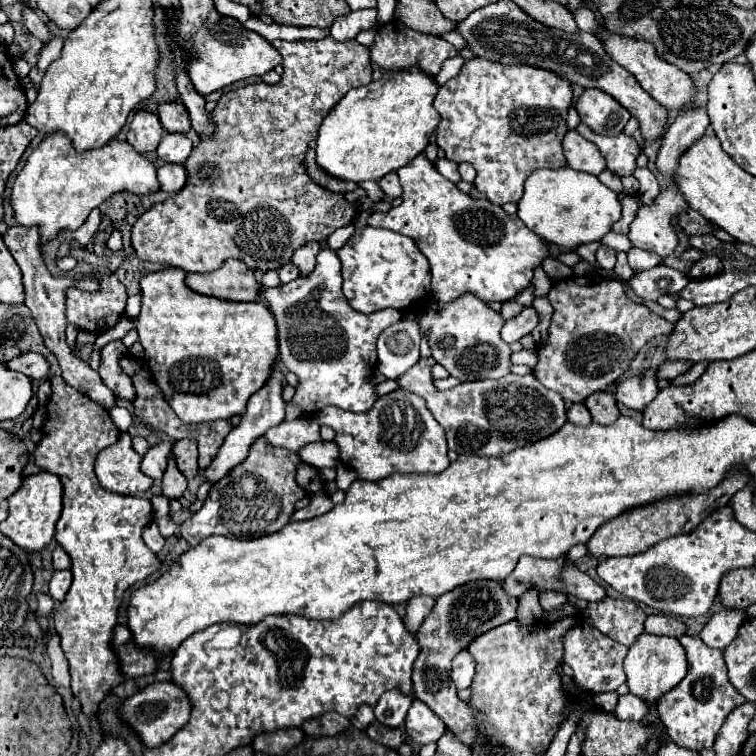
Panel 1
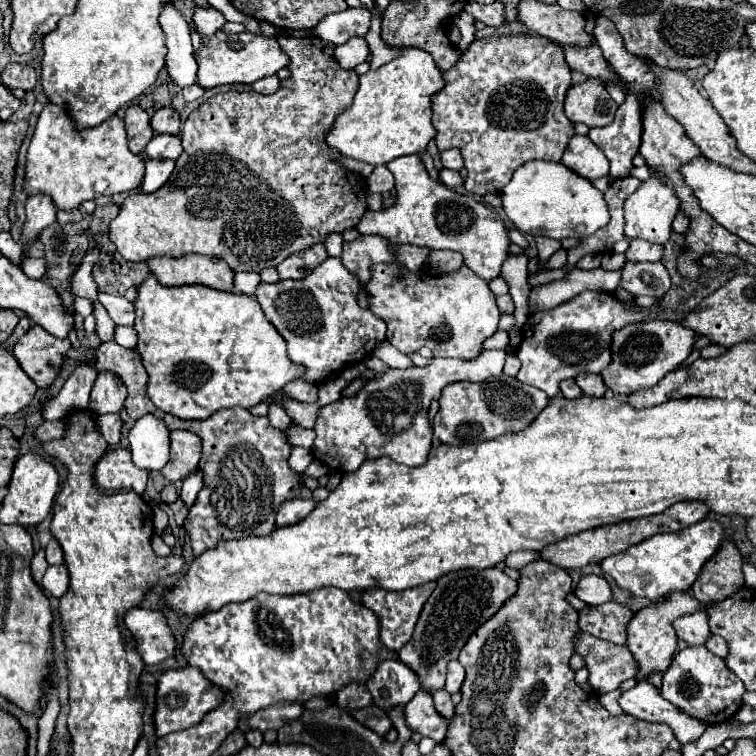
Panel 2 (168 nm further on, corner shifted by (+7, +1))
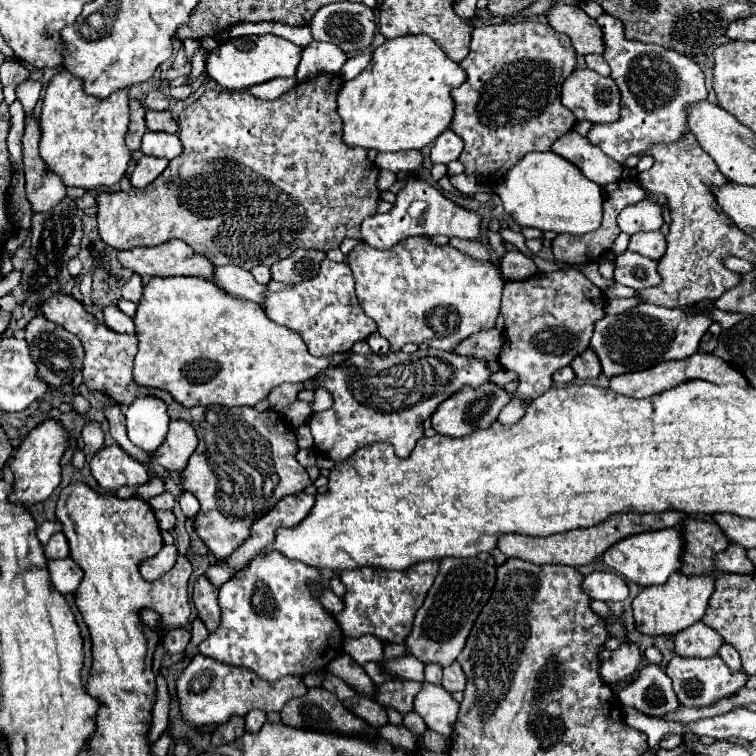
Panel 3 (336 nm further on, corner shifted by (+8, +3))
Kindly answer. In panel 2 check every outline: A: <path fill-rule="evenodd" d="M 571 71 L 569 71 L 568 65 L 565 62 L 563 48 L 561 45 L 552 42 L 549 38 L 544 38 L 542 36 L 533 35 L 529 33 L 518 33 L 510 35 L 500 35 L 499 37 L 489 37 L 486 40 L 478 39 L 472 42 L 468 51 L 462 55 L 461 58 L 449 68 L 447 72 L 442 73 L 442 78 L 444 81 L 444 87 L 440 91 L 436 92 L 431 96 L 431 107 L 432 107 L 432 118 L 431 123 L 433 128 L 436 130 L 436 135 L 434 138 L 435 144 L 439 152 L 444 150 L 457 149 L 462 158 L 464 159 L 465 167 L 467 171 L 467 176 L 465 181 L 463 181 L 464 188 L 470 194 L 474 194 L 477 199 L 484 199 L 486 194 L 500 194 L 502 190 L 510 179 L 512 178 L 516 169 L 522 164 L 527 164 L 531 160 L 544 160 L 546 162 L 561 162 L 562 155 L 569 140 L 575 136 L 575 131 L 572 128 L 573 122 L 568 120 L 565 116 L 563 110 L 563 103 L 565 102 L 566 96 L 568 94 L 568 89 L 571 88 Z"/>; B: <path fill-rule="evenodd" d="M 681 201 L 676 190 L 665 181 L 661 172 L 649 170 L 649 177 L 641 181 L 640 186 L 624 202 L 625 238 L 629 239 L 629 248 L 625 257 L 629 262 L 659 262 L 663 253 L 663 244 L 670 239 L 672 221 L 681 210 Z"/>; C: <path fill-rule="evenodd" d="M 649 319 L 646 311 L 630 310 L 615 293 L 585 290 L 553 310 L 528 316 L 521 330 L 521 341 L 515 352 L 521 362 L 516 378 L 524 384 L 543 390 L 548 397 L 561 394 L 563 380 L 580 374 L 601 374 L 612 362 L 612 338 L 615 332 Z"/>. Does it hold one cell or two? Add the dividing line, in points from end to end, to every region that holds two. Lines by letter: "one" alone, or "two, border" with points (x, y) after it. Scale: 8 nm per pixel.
A: one
B: two, border (629, 239), (641, 238), (662, 246)
C: one

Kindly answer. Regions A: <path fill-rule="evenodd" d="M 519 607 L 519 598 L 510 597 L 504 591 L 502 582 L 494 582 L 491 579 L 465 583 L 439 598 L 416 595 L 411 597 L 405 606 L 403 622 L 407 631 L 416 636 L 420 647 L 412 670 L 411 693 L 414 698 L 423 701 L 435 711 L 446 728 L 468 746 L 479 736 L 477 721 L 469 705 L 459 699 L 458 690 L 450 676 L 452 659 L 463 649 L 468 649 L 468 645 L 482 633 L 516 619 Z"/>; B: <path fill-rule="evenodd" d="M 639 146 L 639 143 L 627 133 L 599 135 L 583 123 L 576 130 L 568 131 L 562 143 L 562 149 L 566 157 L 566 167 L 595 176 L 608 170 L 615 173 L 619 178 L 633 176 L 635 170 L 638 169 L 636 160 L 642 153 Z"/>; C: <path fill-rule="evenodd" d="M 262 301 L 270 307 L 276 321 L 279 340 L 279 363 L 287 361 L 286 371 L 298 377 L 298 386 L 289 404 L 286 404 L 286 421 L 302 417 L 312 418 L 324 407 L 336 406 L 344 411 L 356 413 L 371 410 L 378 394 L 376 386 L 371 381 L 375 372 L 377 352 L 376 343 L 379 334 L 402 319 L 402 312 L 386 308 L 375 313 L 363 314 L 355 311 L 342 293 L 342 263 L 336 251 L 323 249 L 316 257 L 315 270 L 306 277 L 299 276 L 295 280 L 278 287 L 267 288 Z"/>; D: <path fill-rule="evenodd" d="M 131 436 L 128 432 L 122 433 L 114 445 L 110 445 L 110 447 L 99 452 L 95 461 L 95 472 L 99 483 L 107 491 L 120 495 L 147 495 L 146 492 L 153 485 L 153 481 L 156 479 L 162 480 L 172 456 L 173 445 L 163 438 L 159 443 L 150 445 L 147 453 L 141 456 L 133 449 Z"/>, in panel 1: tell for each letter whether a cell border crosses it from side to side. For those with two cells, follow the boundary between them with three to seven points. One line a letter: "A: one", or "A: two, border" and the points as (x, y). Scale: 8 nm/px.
A: two, border (436, 598), (431, 610), (418, 627), (416, 635)
B: two, border (576, 129), (584, 138), (598, 148), (607, 169)
C: one
D: two, border (142, 456), (139, 467), (153, 480)

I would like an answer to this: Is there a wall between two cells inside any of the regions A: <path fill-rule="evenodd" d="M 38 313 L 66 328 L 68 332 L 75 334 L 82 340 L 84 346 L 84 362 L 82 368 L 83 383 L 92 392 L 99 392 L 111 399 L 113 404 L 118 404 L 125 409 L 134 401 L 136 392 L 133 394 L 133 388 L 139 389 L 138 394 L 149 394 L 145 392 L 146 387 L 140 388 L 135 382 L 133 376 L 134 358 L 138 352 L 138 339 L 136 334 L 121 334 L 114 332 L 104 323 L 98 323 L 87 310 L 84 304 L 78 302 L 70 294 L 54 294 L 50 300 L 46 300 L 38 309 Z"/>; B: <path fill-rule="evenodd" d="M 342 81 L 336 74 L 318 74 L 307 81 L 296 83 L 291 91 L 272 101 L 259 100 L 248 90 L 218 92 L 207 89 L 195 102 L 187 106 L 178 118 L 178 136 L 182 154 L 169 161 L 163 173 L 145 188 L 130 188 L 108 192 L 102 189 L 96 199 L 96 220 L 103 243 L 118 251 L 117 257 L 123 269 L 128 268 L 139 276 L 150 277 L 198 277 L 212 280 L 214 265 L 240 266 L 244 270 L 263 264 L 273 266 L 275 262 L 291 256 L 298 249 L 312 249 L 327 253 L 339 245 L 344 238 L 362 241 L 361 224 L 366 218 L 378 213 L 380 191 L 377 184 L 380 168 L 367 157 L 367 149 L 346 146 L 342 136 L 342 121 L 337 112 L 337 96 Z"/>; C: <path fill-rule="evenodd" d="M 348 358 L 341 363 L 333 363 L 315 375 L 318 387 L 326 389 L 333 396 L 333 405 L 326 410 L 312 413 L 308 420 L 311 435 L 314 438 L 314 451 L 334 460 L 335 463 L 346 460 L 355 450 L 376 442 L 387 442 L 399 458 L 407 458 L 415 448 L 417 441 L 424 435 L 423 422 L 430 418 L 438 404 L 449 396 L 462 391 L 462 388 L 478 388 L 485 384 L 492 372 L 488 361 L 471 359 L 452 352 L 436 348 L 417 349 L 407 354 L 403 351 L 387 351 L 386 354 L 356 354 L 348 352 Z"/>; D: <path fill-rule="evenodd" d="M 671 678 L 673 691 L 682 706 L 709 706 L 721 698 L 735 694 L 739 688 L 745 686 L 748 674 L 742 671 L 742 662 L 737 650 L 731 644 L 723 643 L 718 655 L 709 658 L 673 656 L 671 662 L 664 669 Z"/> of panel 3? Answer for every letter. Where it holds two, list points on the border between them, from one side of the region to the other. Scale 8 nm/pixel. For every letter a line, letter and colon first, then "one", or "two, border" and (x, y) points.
A: one
B: two, border (118, 251), (130, 247), (157, 245), (175, 238), (183, 241), (214, 264)
C: one
D: two, border (718, 654), (734, 671), (741, 671)

